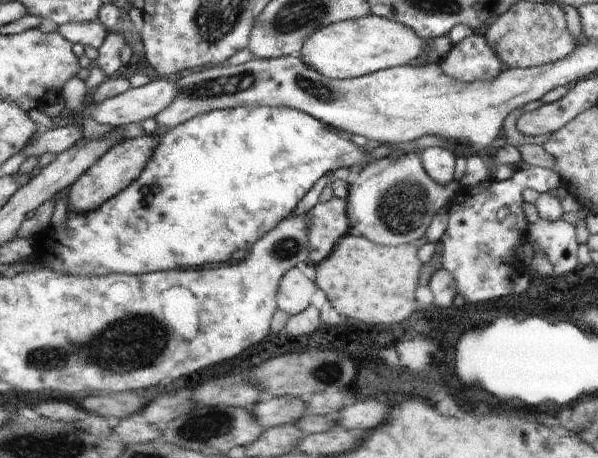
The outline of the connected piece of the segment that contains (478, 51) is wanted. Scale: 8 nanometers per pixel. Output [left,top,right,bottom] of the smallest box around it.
[440,32,504,83]

